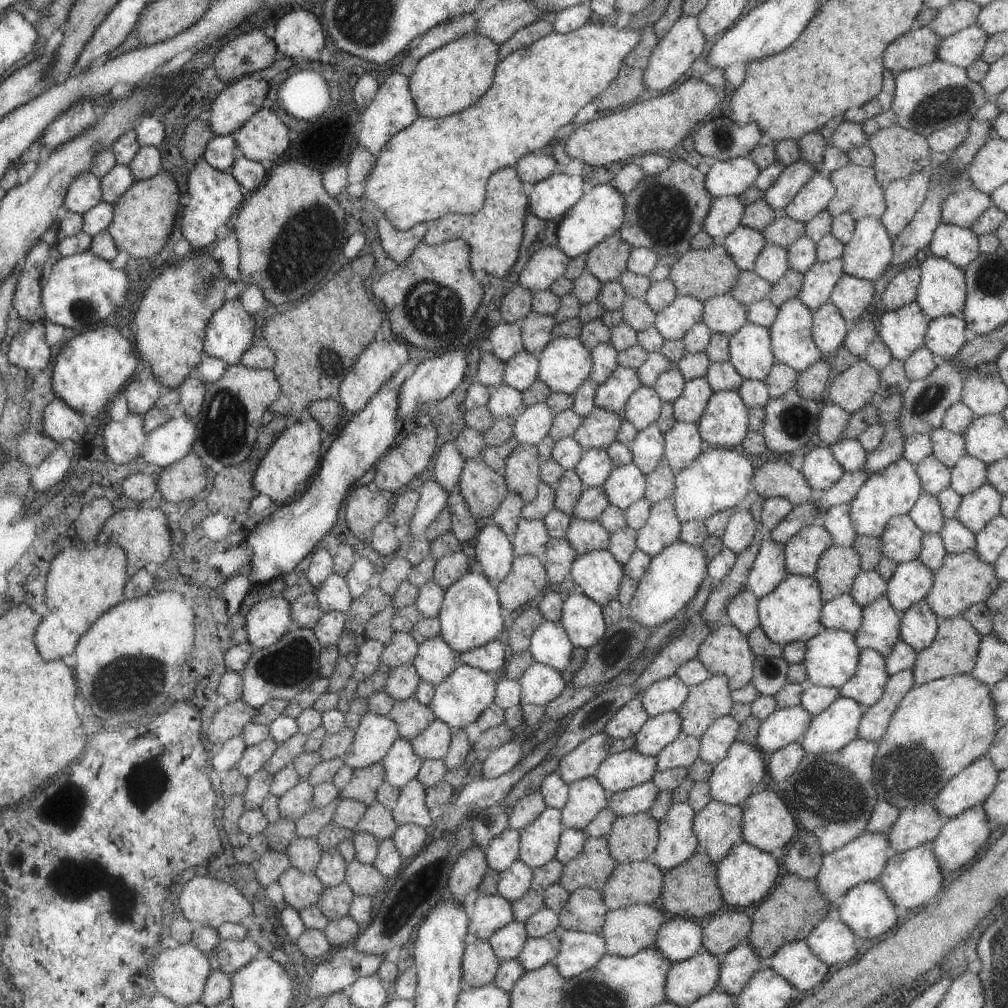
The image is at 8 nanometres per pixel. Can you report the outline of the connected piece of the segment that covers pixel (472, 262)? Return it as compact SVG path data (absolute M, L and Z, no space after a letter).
M512 166L497 170L485 186L482 208L471 215L450 213L428 223L422 241L426 245L438 245L453 239L461 239L469 247L469 268L483 270L493 277L503 278L517 258L527 206L527 196L521 189L521 180Z

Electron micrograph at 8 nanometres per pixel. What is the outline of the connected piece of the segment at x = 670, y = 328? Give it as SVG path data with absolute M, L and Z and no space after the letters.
M675 295L675 298L659 311L654 318L655 330L664 340L677 340L702 318L703 304L687 295Z

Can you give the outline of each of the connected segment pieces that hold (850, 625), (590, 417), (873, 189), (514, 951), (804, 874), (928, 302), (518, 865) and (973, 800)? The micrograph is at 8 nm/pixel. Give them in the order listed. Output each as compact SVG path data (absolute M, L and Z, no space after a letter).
M844 593L823 603L818 620L824 629L838 629L854 634L861 618L862 608L852 600L848 593Z
M594 406L591 412L581 419L581 424L572 437L584 451L590 448L606 449L615 441L620 424L620 414Z
M848 162L845 166L832 170L826 175L834 188L833 196L825 208L829 216L835 218L838 214L847 213L854 221L863 217L878 219L881 216L885 208L883 189L875 182L875 171L872 165L854 165Z
M513 920L496 930L486 941L500 962L515 959L527 938L524 923Z
M806 832L800 838L794 838L788 847L780 862L783 870L801 880L811 880L819 870L822 857L815 838Z
M930 255L919 265L920 280L914 302L929 320L956 315L966 300L964 270Z
M515 859L507 868L498 872L496 893L510 903L521 898L530 889L532 872L532 868Z
M987 756L974 760L952 776L933 797L933 808L945 819L982 803L993 792L999 771Z

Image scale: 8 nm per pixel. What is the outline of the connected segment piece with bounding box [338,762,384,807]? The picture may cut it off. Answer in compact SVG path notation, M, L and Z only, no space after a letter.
M380 762L353 770L351 780L348 780L347 786L339 792L338 798L353 799L368 807L375 801L376 790L383 781L384 768Z

